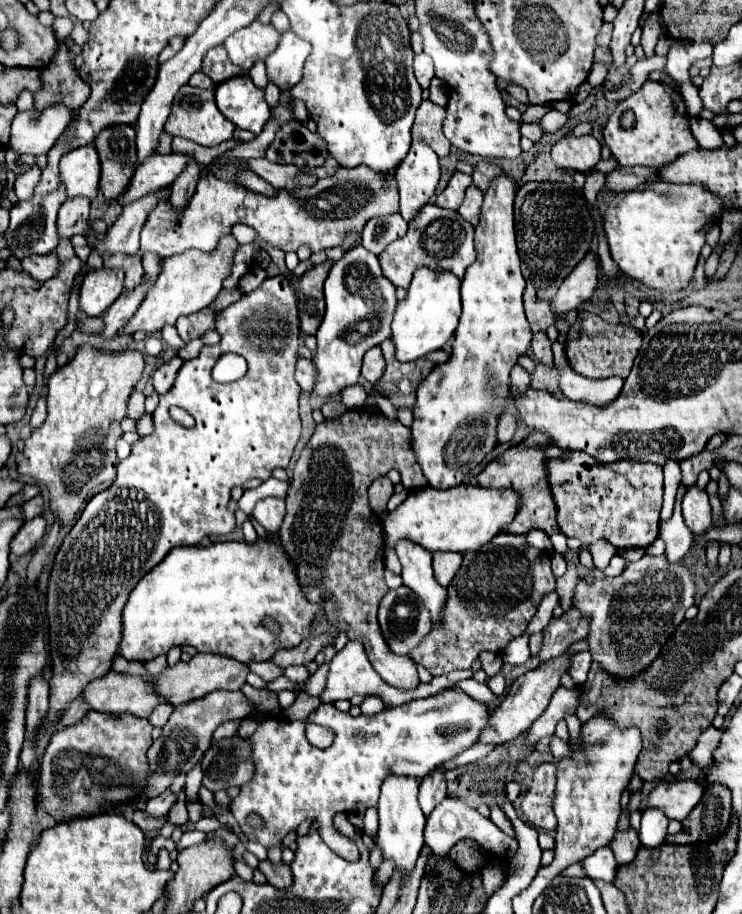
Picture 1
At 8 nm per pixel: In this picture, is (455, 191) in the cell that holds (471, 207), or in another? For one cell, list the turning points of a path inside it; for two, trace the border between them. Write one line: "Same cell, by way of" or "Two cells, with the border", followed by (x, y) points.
Two cells, with the border (458, 210), (459, 205), (461, 205), (463, 199), (465, 198), (466, 190), (473, 184)

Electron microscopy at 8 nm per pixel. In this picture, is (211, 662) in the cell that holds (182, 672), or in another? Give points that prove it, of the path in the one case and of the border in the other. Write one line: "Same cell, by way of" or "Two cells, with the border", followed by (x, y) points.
Same cell, by way of (199, 671)

